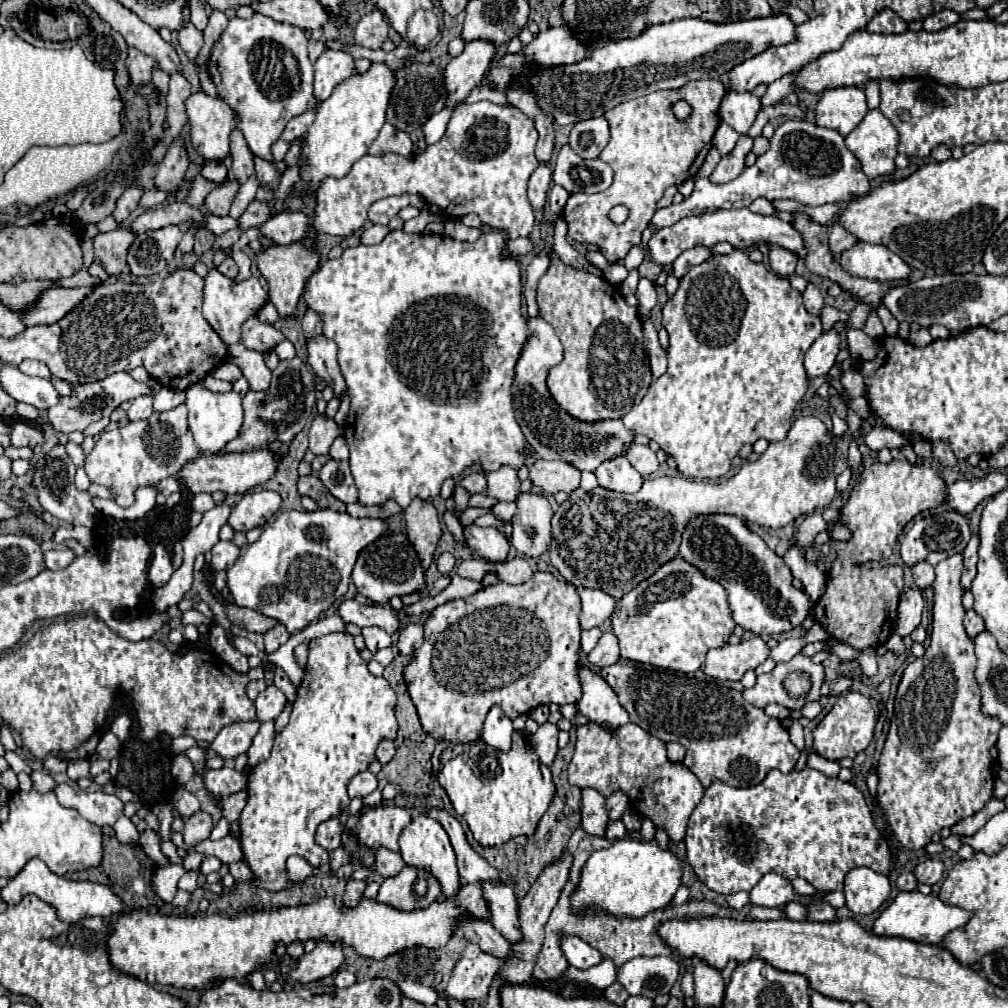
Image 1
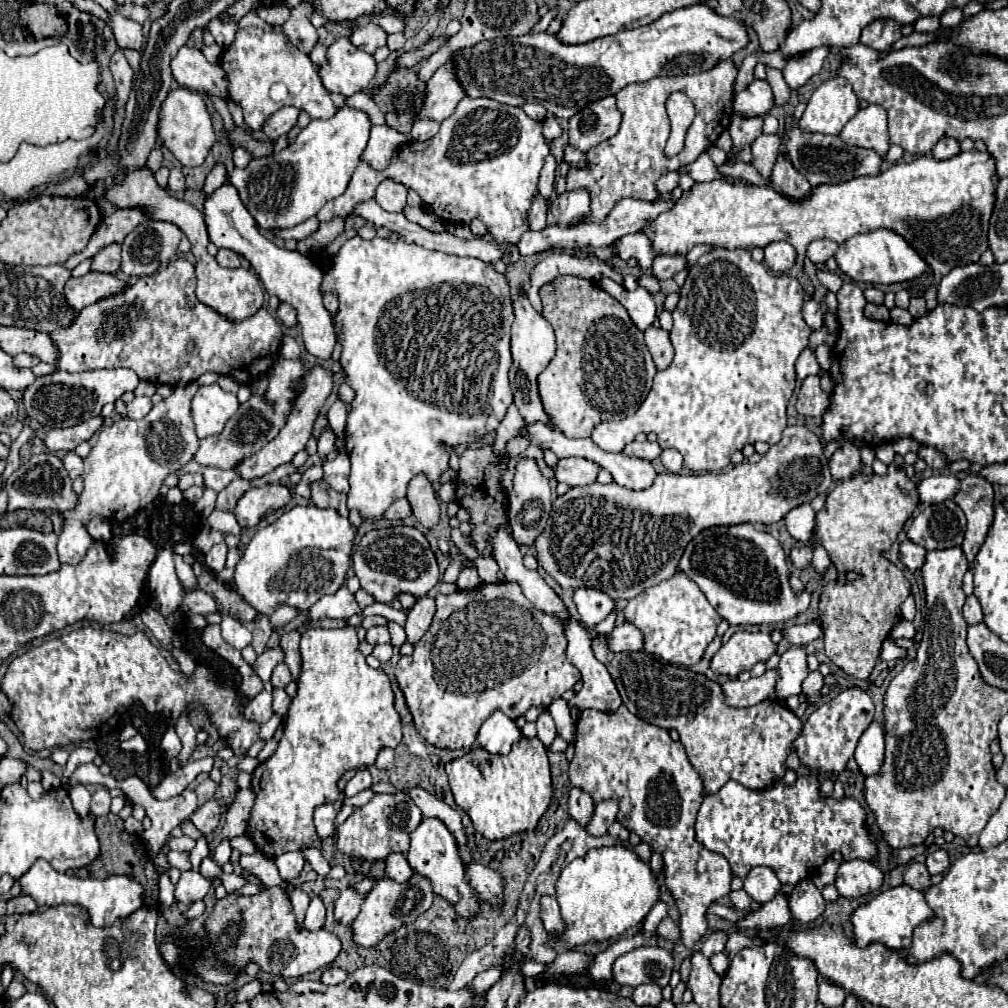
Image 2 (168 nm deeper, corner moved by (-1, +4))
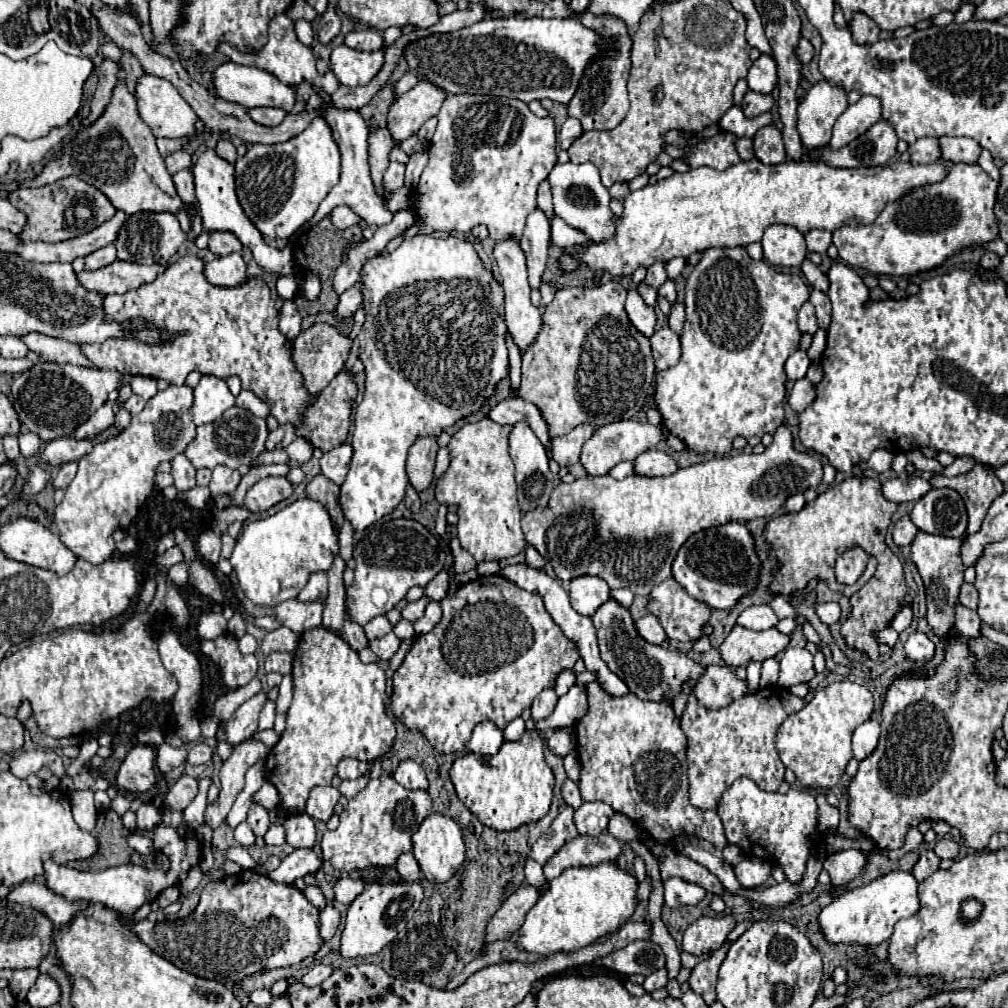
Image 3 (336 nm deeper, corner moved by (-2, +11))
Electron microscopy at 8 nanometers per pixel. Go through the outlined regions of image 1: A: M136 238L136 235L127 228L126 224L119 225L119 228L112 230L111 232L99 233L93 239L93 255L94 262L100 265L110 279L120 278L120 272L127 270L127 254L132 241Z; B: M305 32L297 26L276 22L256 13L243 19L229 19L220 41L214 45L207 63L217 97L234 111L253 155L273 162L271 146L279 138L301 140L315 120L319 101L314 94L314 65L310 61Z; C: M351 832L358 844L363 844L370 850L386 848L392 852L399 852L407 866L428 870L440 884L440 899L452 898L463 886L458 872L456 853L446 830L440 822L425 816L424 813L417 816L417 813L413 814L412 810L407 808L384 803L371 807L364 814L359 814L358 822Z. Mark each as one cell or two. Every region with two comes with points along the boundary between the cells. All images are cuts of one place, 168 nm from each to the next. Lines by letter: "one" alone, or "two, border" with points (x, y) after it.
A: one
B: two, border (314, 111), (308, 109), (296, 115), (283, 128), (280, 137)
C: two, border (414, 814), (399, 835), (399, 851)

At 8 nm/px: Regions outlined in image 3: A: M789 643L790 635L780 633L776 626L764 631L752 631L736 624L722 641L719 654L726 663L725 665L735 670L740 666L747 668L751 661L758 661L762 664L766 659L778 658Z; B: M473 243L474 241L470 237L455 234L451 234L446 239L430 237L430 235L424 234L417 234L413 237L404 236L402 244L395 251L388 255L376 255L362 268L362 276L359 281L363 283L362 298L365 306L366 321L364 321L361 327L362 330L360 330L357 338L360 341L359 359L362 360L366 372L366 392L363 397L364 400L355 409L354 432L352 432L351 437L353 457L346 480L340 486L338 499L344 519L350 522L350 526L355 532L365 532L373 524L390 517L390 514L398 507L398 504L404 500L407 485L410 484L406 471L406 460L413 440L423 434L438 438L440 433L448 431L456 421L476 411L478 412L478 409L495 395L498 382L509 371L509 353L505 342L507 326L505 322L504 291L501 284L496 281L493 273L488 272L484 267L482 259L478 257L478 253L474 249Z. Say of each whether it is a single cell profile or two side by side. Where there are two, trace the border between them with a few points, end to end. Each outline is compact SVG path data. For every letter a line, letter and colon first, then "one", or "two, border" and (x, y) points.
A: one
B: one

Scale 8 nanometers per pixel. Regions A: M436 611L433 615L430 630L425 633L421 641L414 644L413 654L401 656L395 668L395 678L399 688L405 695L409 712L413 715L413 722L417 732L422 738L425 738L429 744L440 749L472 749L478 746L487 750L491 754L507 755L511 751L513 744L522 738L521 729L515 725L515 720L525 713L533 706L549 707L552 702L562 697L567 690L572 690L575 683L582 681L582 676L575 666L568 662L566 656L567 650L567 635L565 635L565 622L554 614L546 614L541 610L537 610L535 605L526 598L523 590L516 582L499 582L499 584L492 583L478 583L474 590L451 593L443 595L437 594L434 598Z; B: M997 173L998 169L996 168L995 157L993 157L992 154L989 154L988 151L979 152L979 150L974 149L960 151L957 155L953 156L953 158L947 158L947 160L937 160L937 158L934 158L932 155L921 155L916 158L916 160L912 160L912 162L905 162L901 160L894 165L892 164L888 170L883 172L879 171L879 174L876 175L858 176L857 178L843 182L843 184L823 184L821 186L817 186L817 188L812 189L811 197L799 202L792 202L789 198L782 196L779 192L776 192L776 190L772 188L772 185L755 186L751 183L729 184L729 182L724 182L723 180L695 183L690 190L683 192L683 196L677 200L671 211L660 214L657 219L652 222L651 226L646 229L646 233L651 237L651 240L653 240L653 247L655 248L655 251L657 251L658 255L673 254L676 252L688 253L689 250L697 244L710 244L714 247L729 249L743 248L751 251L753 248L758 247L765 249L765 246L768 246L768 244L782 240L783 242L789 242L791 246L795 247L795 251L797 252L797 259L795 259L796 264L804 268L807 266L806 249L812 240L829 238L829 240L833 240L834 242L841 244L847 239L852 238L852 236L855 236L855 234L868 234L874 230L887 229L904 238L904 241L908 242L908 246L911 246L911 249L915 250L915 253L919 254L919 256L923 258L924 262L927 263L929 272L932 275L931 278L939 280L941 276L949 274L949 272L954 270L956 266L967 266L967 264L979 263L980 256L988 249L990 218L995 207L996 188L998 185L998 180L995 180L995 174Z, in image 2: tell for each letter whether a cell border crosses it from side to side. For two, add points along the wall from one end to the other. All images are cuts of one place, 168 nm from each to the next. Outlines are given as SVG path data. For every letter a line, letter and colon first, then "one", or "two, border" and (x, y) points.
A: two, border (514, 721), (500, 708), (497, 709), (480, 726), (475, 741), (477, 745)
B: one

